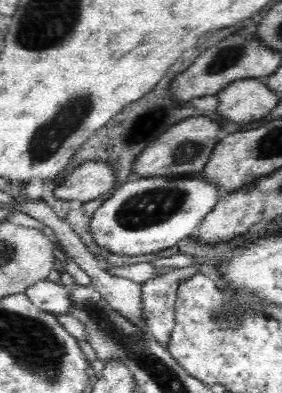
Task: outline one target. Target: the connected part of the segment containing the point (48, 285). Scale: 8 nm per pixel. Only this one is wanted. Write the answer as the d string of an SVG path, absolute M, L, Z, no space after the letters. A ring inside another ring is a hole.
M47 279L37 281L25 290L30 302L39 309L50 313L69 314L71 311L71 297L69 290L61 283Z

